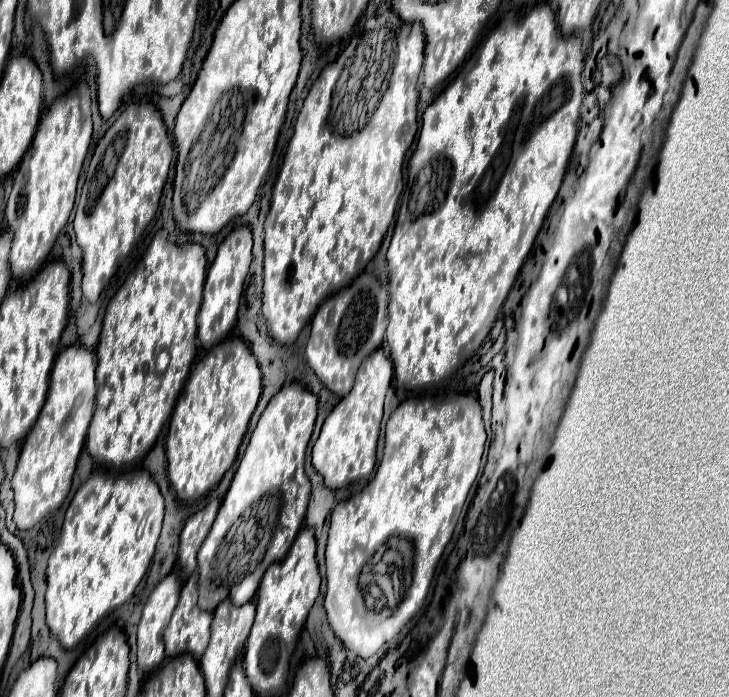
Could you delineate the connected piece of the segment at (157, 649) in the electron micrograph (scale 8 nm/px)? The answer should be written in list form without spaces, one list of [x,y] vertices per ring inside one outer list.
[[[172,569],[150,593],[142,617],[138,623],[138,667],[144,673],[152,673],[160,667],[164,659],[164,627],[168,625],[172,611],[178,605],[180,599],[180,573],[178,569]]]

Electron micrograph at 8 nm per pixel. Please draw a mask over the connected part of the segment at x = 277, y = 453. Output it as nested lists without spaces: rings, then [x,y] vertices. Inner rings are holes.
[[[286,383],[268,403],[268,407],[264,409],[252,437],[250,443],[246,447],[246,453],[238,465],[238,471],[232,479],[232,485],[222,501],[220,507],[220,517],[216,517],[216,525],[212,525],[212,533],[208,533],[208,541],[204,541],[198,557],[212,557],[216,555],[218,545],[224,541],[228,529],[232,527],[232,523],[236,523],[236,519],[240,517],[240,509],[246,509],[248,505],[260,501],[260,495],[266,495],[270,489],[280,489],[282,491],[282,511],[278,517],[278,527],[274,531],[274,537],[268,545],[268,553],[262,559],[262,563],[256,567],[254,573],[248,575],[246,585],[242,585],[242,589],[230,589],[230,601],[236,605],[244,605],[248,603],[258,585],[260,579],[264,575],[264,571],[268,569],[270,563],[274,561],[282,561],[296,537],[296,533],[300,531],[302,523],[304,523],[304,515],[306,515],[306,505],[308,505],[308,497],[310,497],[310,481],[304,473],[304,457],[306,457],[306,447],[308,441],[312,437],[314,431],[314,421],[316,421],[316,409],[318,409],[318,399],[314,393],[310,393],[306,387],[302,387],[300,383]],[[254,491],[264,491],[258,493],[258,499],[254,499]]]

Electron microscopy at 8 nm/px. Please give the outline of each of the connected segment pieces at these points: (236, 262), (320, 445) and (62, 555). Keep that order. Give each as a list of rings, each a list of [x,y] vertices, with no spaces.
[[[238,227],[220,243],[216,259],[208,269],[208,277],[204,285],[204,299],[198,313],[198,339],[204,349],[210,349],[216,341],[220,341],[236,323],[236,313],[238,313],[242,291],[244,291],[244,279],[250,269],[250,261],[252,261],[250,227]]]
[[[384,349],[370,353],[356,373],[352,391],[326,417],[320,437],[312,447],[312,465],[324,477],[326,487],[340,489],[354,479],[368,479],[376,465],[376,445],[380,435],[384,395],[392,381],[392,361]]]
[[[130,469],[116,477],[96,471],[76,491],[64,517],[62,535],[48,559],[46,623],[64,649],[72,649],[112,609],[124,605],[146,575],[164,517],[164,499],[146,469]]]

